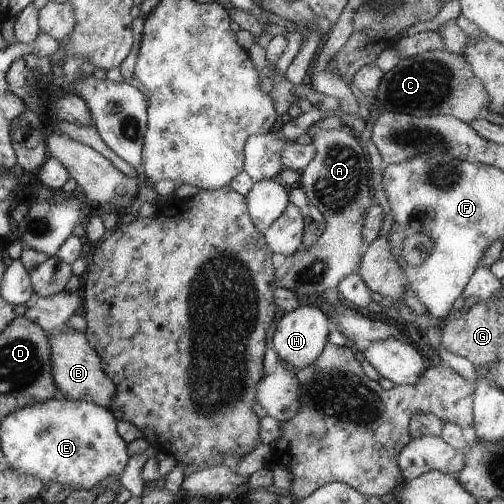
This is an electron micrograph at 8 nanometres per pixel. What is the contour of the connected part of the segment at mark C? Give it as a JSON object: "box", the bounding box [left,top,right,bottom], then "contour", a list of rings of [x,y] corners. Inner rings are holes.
{"box":[374,51,490,124],"contour":[[[429,51],[412,58],[404,58],[390,72],[382,76],[381,85],[374,93],[381,111],[406,113],[414,117],[449,115],[468,124],[480,112],[488,110],[490,96],[482,82],[474,76],[466,58],[447,51]]]}

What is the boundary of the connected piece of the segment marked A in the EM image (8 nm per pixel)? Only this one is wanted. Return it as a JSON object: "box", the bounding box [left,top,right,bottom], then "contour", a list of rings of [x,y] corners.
{"box":[273,130,376,297],"contour":[[[322,130],[312,136],[312,144],[316,148],[316,156],[301,173],[297,186],[301,187],[310,199],[310,209],[317,207],[321,211],[325,221],[322,225],[322,235],[313,246],[301,245],[292,256],[273,254],[273,266],[277,267],[278,286],[288,288],[300,297],[318,295],[332,288],[337,289],[341,285],[342,278],[358,273],[365,248],[362,228],[364,228],[366,210],[369,210],[372,204],[376,204],[373,180],[368,178],[368,170],[372,169],[371,162],[368,162],[368,156],[360,146],[360,140],[356,140],[356,136],[344,130]]]}

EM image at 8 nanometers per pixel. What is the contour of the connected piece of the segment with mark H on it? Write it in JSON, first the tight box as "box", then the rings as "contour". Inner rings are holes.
{"box":[272,304,330,368],"contour":[[[302,304],[288,313],[283,313],[272,338],[279,360],[294,368],[305,368],[313,364],[324,353],[324,346],[327,346],[328,324],[330,324],[328,314],[324,314],[320,308],[312,304]]]}

